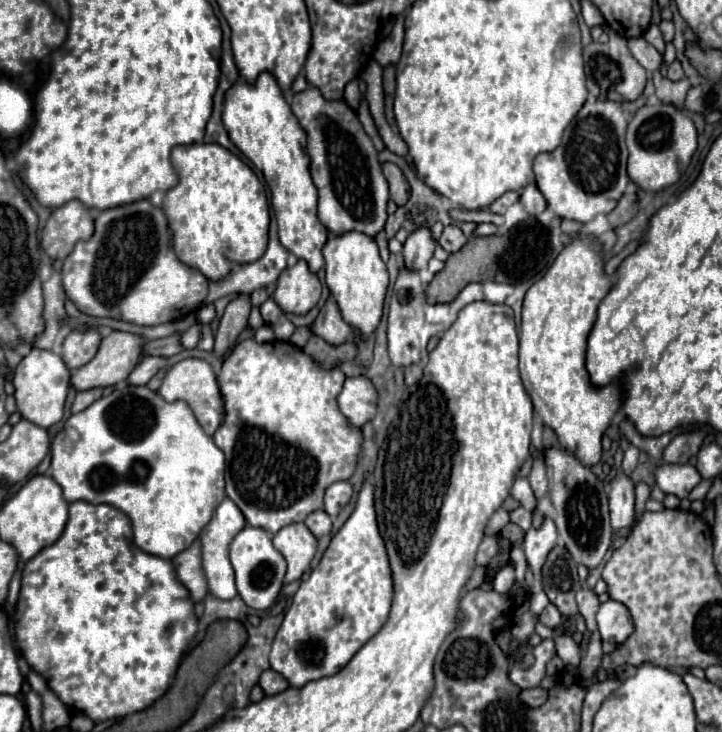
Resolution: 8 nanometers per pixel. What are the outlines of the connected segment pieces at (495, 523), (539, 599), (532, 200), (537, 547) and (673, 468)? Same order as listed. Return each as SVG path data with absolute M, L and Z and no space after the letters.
M498 508L492 516L490 516L490 520L488 520L488 524L486 524L486 530L484 530L484 534L486 536L492 536L492 534L500 534L500 530L506 526L510 522L510 516L508 516L508 512L504 510L504 508Z
M544 591L530 596L530 610L533 612L542 612L549 603L550 601Z
M530 184L522 190L520 202L522 202L522 206L524 206L530 214L534 214L534 216L540 214L540 212L544 212L544 210L548 208L548 204L546 204L542 192L540 192L536 186L530 186Z
M544 520L544 524L538 528L538 530L528 530L526 538L524 538L524 554L526 554L526 562L532 570L534 576L540 574L552 546L556 546L556 540L558 540L558 534L556 534L556 526L552 520Z
M664 464L656 468L656 484L678 498L686 498L696 484L700 484L700 472L690 464Z

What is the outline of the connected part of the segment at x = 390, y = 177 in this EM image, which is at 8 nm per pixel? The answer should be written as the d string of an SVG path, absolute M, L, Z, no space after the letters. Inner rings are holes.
M386 162L386 164L382 164L382 172L390 184L390 198L396 204L406 204L406 200L410 196L410 186L408 186L402 170L396 164Z

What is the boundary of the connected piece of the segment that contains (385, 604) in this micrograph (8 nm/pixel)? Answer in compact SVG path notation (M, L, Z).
M366 472L364 486L358 494L356 508L338 534L332 538L330 546L326 548L324 556L320 558L318 566L312 570L310 578L300 584L290 610L284 616L284 622L276 634L270 652L270 668L282 674L292 688L302 688L312 680L320 680L326 676L338 674L350 658L382 628L388 618L390 604L392 604L392 568L388 566L388 554L384 550L384 540L380 538L378 522L376 522L376 508L374 508L374 486L370 482L372 474Z

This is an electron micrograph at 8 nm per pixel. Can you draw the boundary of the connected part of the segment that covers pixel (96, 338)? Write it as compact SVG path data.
M86 328L86 330L72 330L64 344L62 344L62 358L70 370L76 370L84 364L88 364L94 354L98 352L102 334L98 328Z

